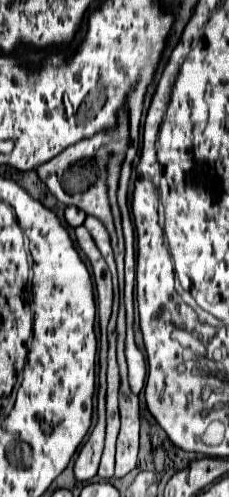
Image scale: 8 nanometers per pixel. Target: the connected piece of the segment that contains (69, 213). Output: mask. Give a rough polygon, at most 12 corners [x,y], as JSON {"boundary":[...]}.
{"boundary":[[67,207],[65,219],[73,227],[83,225],[85,215],[77,207]]}

